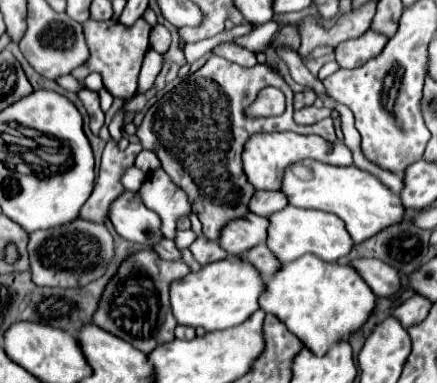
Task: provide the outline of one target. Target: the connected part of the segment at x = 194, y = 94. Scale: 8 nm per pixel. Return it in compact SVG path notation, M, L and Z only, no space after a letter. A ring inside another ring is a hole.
M210 59L202 69L192 73L184 81L180 81L178 89L174 87L160 101L156 101L148 109L142 125L136 131L144 149L154 151L164 171L168 171L168 175L172 175L172 181L186 191L192 203L192 211L198 215L202 223L204 235L212 241L218 239L218 245L230 255L240 255L240 251L252 247L246 253L242 253L240 259L256 267L256 271L264 281L272 279L280 263L272 253L268 253L268 247L262 243L266 239L266 229L264 229L264 219L260 217L268 219L270 213L280 211L284 207L280 207L280 191L254 193L254 187L248 183L248 179L244 179L240 155L246 139L254 133L264 133L264 131L294 131L306 135L308 133L320 135L330 143L336 141L332 117L326 117L314 125L296 125L292 119L294 109L290 103L290 95L294 95L290 85L282 79L280 73L270 69L270 65L266 63L248 69L224 59L222 61ZM268 85L280 89L286 95L286 111L278 117L246 117L244 113L246 107L254 103L258 91ZM246 213L254 213L254 215L246 215Z

